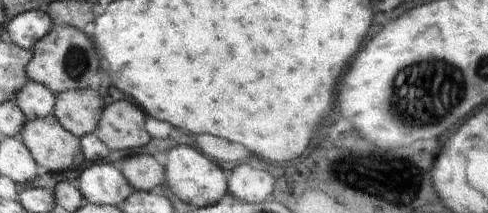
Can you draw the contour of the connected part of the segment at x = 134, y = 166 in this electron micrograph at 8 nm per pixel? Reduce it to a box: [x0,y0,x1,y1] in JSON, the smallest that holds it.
[117,154,165,192]

